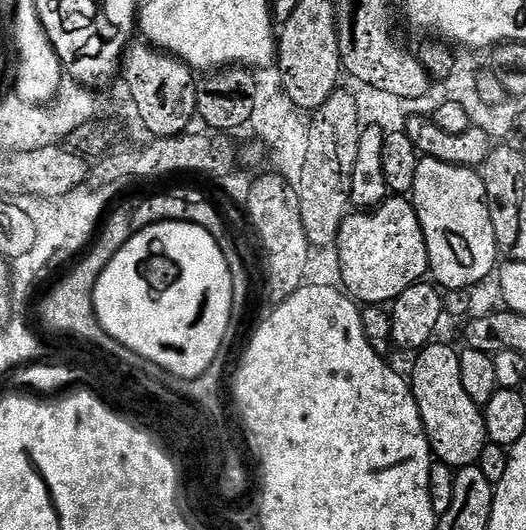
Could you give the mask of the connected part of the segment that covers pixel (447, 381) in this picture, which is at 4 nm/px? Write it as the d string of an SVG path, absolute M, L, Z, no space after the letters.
M431 341L417 352L414 372L408 375L410 390L420 409L422 424L433 458L455 469L473 468L487 445L486 417L483 408L464 393L460 381L460 354L446 343Z

